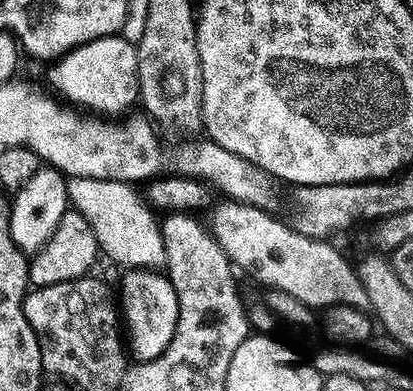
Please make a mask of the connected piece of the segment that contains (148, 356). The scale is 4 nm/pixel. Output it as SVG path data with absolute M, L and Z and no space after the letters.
M131 270L125 276L123 292L121 288L121 320L129 341L129 352L138 363L148 364L169 350L169 342L173 342L173 334L177 334L177 294L162 271Z

